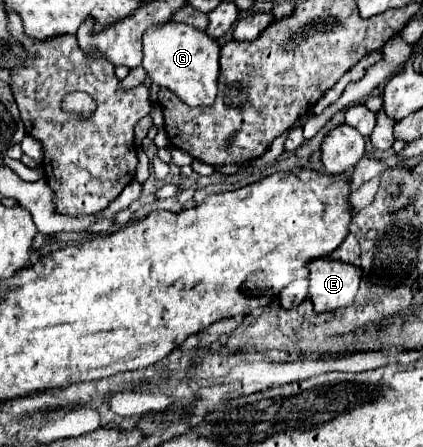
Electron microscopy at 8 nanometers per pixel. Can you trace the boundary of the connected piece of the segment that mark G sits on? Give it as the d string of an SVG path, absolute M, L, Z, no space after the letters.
M168 21L146 29L142 41L144 41L142 67L146 75L152 79L152 83L170 89L190 107L212 105L212 101L216 99L218 57L220 57L220 45L212 37L190 25Z

